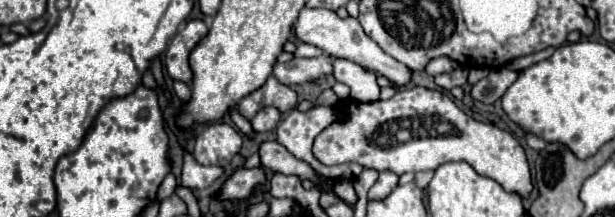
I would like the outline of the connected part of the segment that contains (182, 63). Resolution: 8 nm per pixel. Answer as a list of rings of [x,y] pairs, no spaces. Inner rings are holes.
[[[192,19],[184,25],[184,29],[180,29],[174,39],[170,41],[166,55],[164,55],[164,63],[168,69],[168,75],[172,79],[190,83],[192,81],[192,69],[188,65],[188,53],[198,45],[198,41],[208,33],[208,27],[202,19]]]

